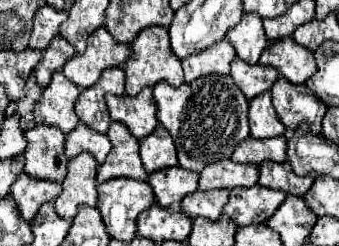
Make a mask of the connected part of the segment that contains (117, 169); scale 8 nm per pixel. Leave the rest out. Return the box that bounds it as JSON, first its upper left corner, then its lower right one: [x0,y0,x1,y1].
[98,123,148,183]

